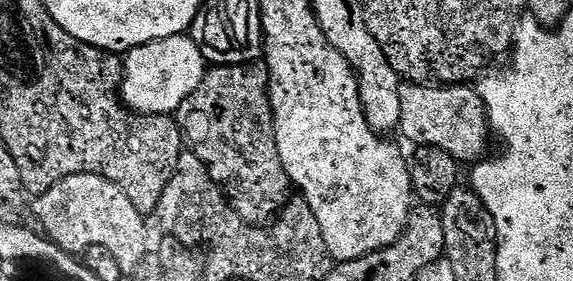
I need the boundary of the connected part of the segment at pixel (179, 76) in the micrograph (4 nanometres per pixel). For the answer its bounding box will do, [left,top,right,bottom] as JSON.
[120,36,207,115]

